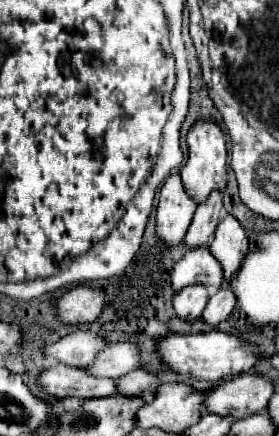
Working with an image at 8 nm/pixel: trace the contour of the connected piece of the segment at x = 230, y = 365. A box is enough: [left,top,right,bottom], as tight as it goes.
[156,330,260,382]

